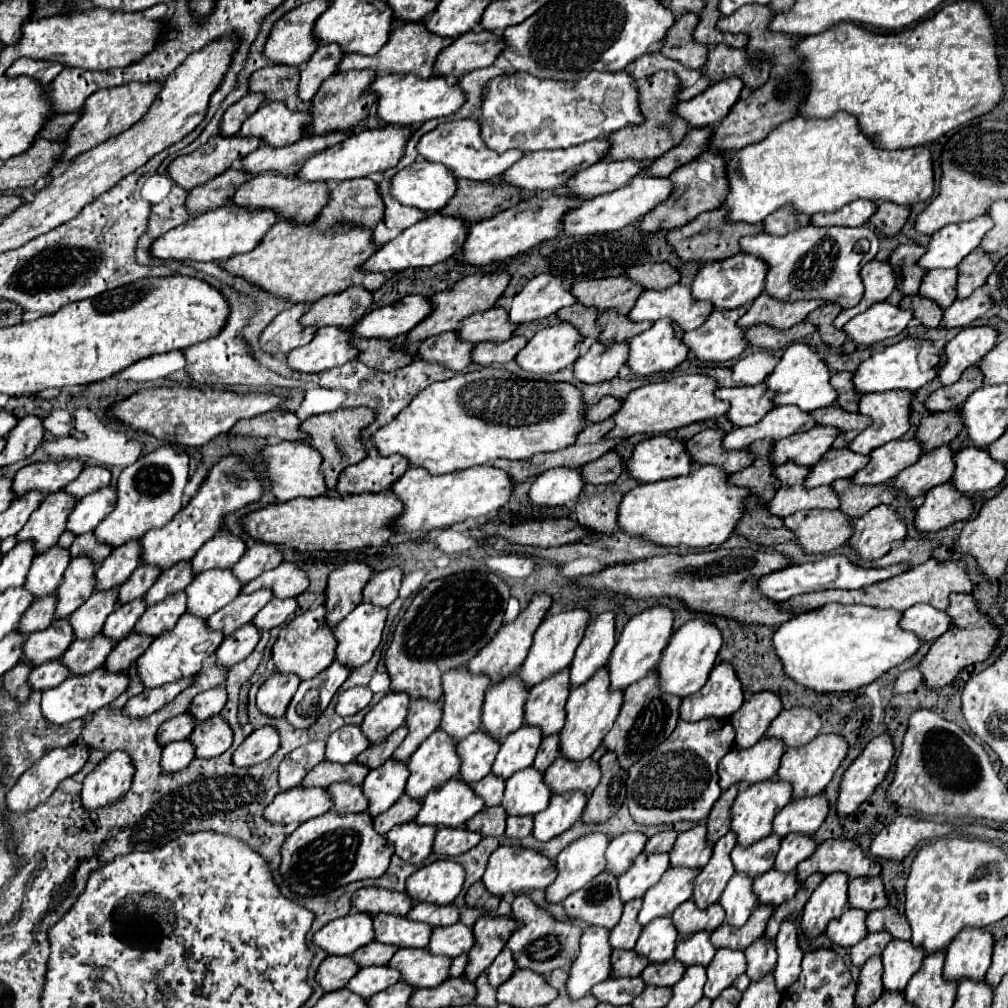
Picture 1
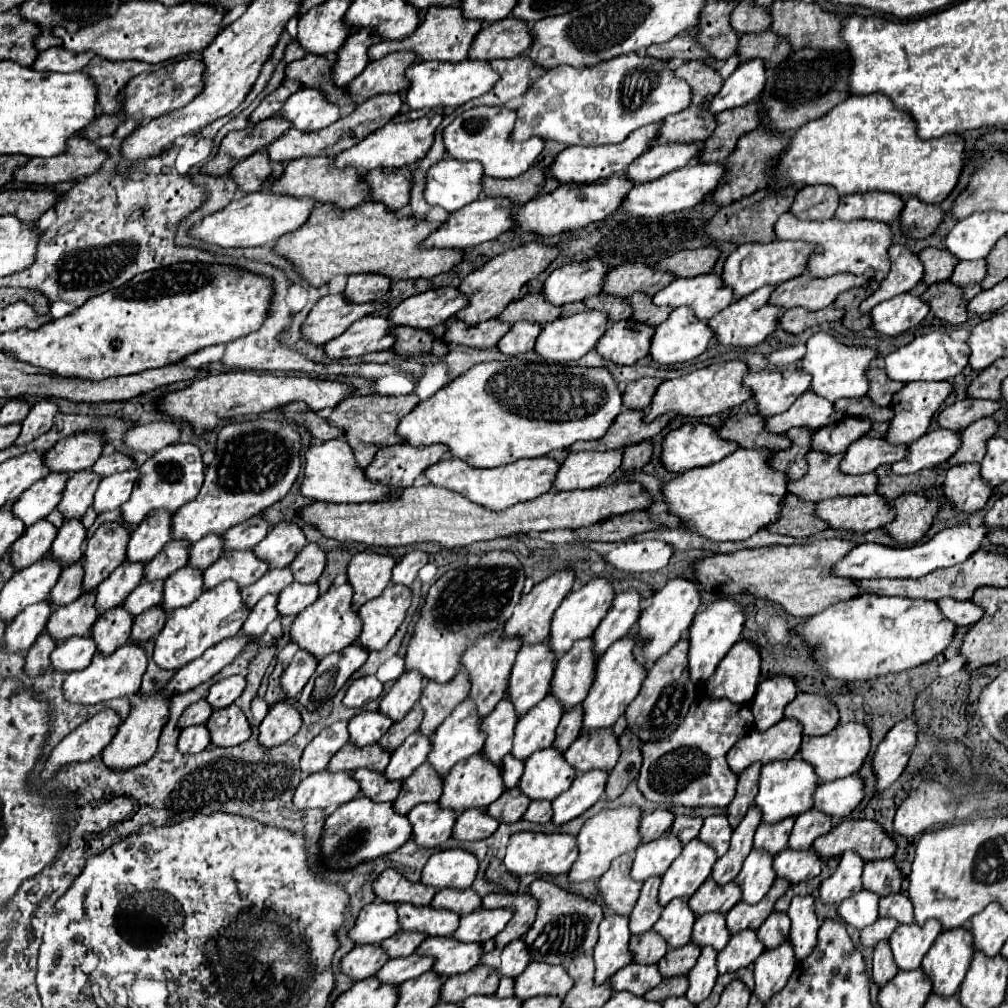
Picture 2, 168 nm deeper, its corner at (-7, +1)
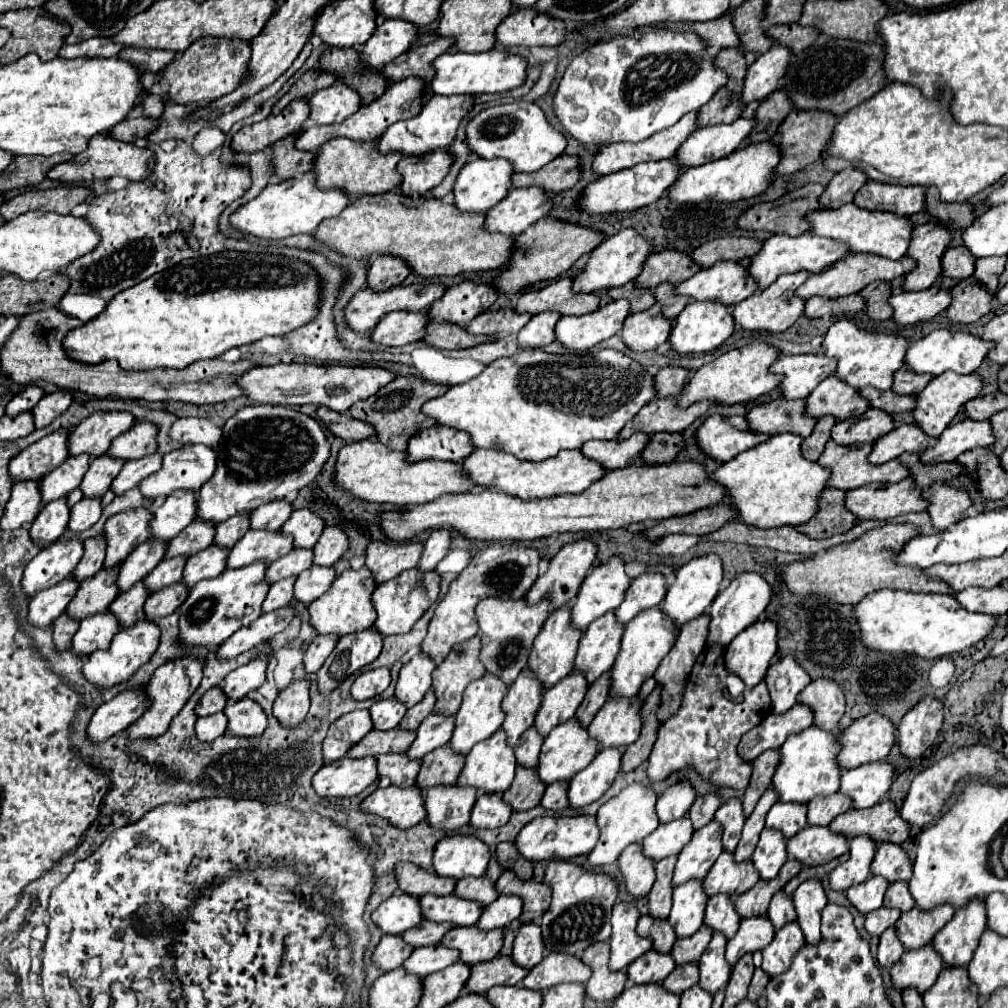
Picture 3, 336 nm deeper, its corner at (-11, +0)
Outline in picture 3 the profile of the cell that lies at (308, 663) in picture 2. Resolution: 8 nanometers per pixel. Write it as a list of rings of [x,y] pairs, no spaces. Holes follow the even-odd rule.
[[[326,634],[326,636],[316,636],[306,652],[304,652],[304,666],[306,666],[306,672],[308,674],[314,674],[322,668],[324,660],[330,656],[330,652],[336,648],[338,644],[338,636],[334,634]]]

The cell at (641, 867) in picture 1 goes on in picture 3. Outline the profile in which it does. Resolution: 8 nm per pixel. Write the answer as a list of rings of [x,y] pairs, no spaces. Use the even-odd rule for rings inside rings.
[[[688,816],[660,824],[650,836],[644,838],[644,854],[654,862],[660,862],[672,854],[680,854],[680,850],[690,842],[692,834],[694,826]]]

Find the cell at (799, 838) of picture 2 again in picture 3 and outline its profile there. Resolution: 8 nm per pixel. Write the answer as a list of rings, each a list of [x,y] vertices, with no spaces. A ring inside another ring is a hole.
[[[840,792],[808,802],[808,824],[828,826],[838,814],[852,808],[852,800]]]

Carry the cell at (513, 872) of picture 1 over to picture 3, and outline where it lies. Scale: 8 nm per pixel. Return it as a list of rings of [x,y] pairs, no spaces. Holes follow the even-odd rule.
[[[544,816],[544,818],[534,818],[532,822],[528,822],[518,838],[516,838],[516,846],[520,850],[520,854],[532,862],[540,862],[540,860],[570,860],[574,856],[580,854],[590,854],[594,850],[598,842],[598,824],[596,824],[596,816]]]

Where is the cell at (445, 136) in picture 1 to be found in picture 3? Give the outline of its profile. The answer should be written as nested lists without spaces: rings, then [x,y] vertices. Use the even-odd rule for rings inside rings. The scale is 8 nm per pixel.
[[[528,100],[500,104],[500,106],[492,106],[480,112],[474,120],[470,120],[466,134],[468,134],[468,144],[474,154],[486,160],[506,158],[514,164],[514,172],[540,170],[554,158],[558,158],[568,144],[566,136],[554,126],[550,126],[542,108],[536,102],[528,102]]]

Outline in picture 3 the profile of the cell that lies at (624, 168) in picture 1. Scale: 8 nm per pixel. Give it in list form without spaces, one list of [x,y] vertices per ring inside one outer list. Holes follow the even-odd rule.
[[[738,118],[732,124],[718,124],[718,126],[704,126],[698,128],[678,150],[676,158],[682,168],[700,166],[706,162],[720,160],[732,154],[752,132],[756,120],[752,118]]]

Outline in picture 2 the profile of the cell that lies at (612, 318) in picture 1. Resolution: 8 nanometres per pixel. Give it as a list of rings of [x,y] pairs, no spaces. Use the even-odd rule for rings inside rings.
[[[634,293],[630,297],[632,305],[632,321],[634,323],[644,323],[650,327],[658,327],[662,321],[668,319],[672,309],[662,309],[652,303],[652,297],[646,297],[644,293]]]

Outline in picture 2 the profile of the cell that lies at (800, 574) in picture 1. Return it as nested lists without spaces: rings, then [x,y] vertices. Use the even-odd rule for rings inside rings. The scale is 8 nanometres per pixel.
[[[962,525],[962,527],[942,529],[928,543],[914,545],[914,547],[884,547],[884,545],[876,545],[876,543],[864,543],[864,545],[854,547],[850,553],[846,553],[846,557],[840,559],[832,567],[832,575],[848,577],[848,579],[852,579],[852,577],[854,579],[922,577],[926,573],[932,573],[934,569],[952,567],[952,565],[958,565],[958,563],[966,561],[966,557],[970,557],[970,553],[980,549],[986,533],[988,533],[988,529],[984,525],[980,525],[976,529],[972,529],[968,525]]]

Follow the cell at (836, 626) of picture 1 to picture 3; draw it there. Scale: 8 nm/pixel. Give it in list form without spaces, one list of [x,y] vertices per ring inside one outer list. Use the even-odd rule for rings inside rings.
[[[878,590],[854,606],[862,642],[872,650],[914,652],[920,658],[942,658],[984,640],[996,626],[996,616],[968,612],[954,596],[910,590]]]

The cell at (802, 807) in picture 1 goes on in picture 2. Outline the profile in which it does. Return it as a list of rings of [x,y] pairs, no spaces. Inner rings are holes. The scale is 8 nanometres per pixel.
[[[850,775],[840,781],[822,783],[812,797],[814,801],[812,809],[818,809],[828,817],[846,817],[862,801],[862,787],[864,785],[858,775]]]

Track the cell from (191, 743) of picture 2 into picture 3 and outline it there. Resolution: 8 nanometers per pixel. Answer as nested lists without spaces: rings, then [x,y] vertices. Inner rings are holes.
[[[224,712],[206,716],[206,718],[198,718],[198,722],[196,722],[196,736],[202,742],[212,742],[214,738],[224,734],[226,724],[228,724],[228,718],[224,716]]]

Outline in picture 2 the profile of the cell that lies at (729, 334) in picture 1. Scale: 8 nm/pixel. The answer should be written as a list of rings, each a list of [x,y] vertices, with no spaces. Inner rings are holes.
[[[762,287],[756,293],[750,293],[748,297],[742,297],[728,305],[722,313],[714,315],[708,325],[714,331],[714,337],[724,347],[756,347],[760,345],[778,325],[780,309],[768,305],[768,297],[774,291],[774,287]]]

